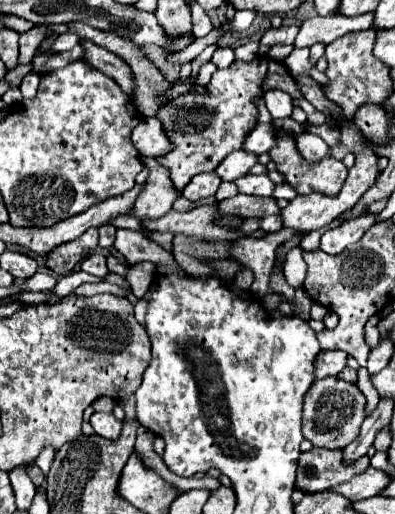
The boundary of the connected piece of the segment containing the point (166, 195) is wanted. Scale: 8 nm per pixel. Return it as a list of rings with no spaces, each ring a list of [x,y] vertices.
[[[143,158],[143,162],[149,166],[151,172],[149,172],[149,180],[147,180],[145,190],[135,200],[133,214],[139,220],[157,220],[171,210],[171,206],[177,198],[177,192],[171,186],[167,168],[157,164],[155,158]]]

